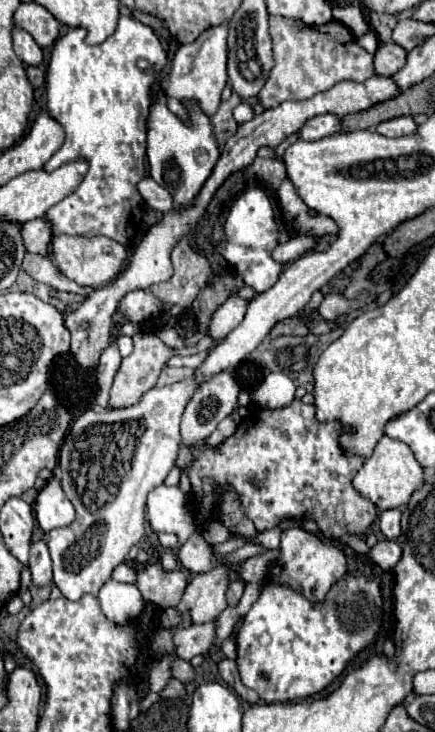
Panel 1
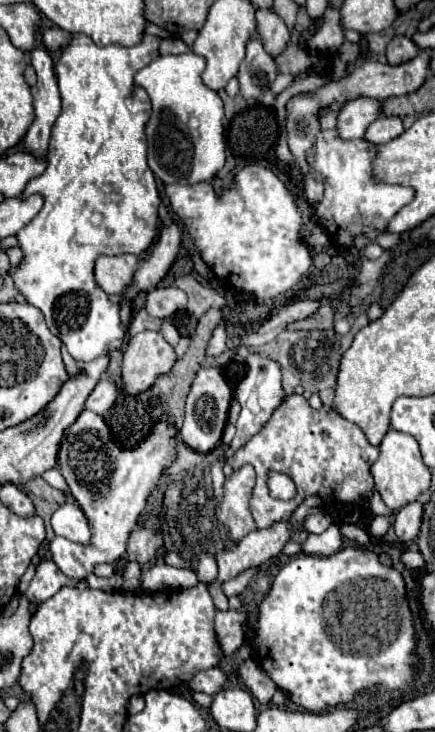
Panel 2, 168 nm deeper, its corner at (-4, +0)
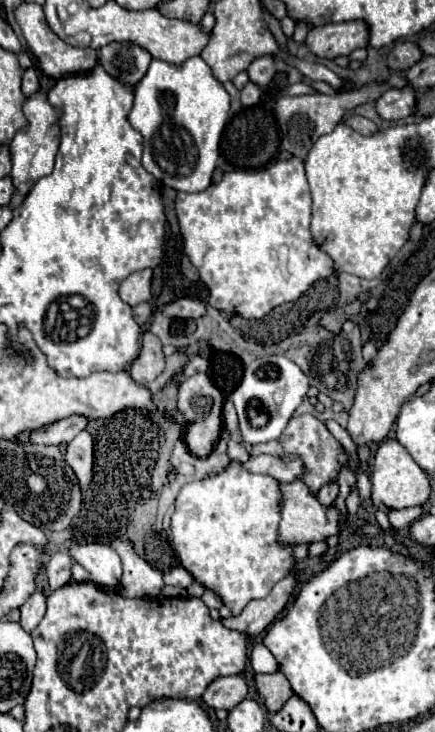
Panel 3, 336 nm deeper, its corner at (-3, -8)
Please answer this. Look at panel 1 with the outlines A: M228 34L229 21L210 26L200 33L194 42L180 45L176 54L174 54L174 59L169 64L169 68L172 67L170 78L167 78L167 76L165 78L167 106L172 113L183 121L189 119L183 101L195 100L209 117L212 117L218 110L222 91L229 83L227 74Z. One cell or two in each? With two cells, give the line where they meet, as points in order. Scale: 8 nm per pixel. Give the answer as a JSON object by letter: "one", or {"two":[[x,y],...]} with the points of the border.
{"A":"one"}

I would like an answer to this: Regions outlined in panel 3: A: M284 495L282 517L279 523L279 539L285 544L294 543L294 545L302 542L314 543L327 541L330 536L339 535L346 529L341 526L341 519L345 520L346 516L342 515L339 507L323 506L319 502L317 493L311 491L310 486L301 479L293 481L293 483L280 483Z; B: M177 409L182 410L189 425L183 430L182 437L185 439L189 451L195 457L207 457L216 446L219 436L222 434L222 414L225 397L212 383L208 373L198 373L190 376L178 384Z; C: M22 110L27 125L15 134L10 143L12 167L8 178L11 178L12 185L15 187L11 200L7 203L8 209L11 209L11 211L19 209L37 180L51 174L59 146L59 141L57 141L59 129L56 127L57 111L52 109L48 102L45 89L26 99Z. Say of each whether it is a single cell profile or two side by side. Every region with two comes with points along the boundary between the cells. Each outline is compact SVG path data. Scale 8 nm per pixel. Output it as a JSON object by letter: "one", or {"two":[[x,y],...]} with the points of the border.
{"A":"one","B":"one","C":"one"}

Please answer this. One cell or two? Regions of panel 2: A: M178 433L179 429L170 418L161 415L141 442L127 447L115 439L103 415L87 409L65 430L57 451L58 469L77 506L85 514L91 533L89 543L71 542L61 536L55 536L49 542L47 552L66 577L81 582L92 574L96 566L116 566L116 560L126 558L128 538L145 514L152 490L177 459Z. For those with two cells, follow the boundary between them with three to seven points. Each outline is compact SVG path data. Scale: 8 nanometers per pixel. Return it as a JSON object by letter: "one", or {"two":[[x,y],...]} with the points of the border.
{"A":"one"}

